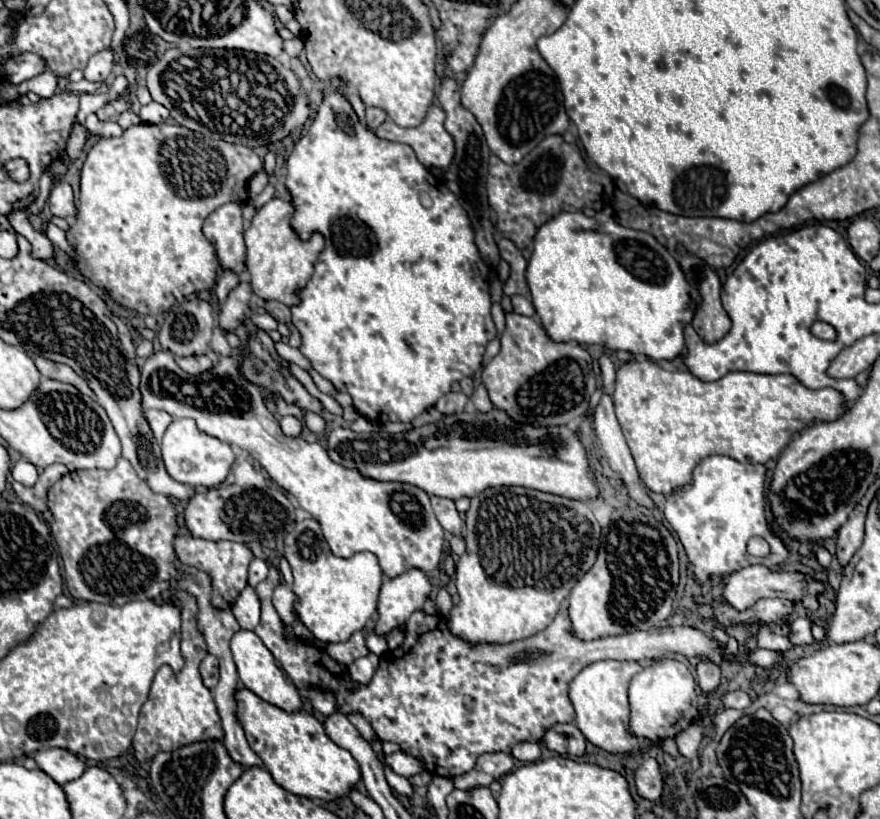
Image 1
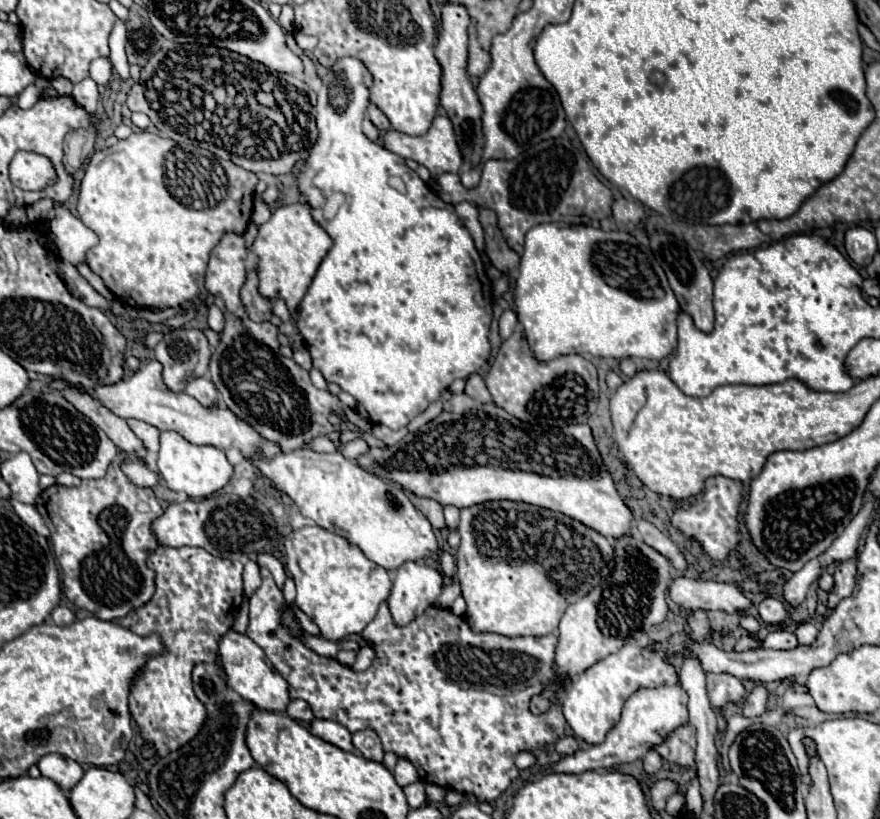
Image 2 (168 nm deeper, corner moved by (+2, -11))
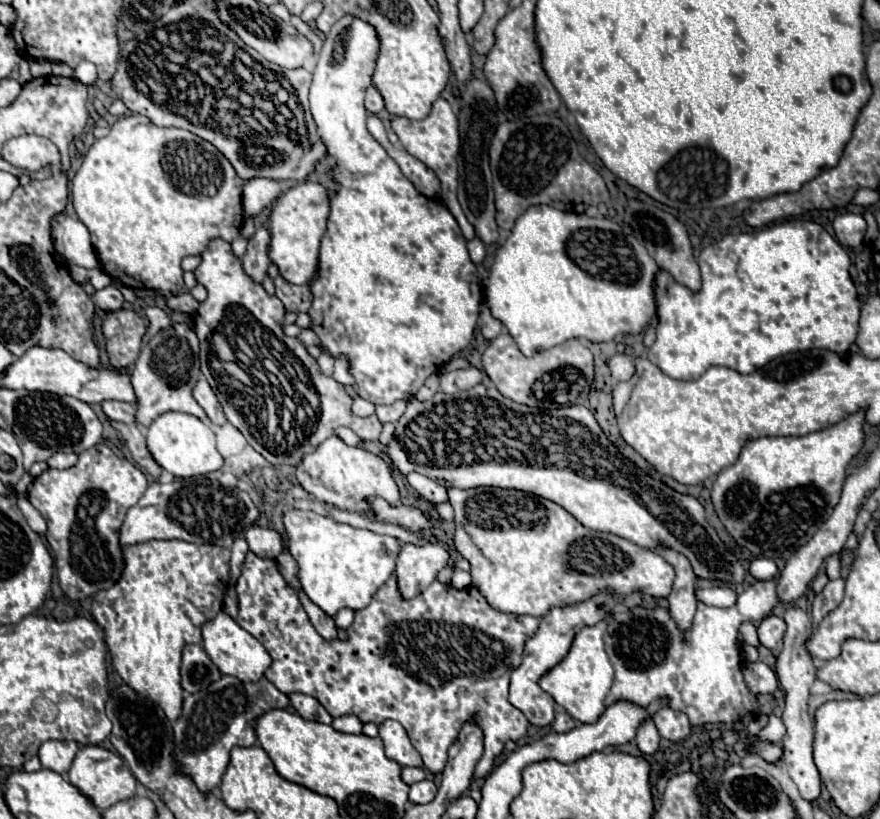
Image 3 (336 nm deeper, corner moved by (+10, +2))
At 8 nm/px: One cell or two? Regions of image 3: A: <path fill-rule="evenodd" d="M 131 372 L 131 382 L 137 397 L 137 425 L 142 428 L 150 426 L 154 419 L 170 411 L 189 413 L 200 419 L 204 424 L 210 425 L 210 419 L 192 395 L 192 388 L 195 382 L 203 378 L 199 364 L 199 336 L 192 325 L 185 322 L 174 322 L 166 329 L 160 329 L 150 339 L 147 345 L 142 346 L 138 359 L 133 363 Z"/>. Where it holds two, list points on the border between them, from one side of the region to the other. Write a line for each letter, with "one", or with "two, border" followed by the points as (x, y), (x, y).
A: one

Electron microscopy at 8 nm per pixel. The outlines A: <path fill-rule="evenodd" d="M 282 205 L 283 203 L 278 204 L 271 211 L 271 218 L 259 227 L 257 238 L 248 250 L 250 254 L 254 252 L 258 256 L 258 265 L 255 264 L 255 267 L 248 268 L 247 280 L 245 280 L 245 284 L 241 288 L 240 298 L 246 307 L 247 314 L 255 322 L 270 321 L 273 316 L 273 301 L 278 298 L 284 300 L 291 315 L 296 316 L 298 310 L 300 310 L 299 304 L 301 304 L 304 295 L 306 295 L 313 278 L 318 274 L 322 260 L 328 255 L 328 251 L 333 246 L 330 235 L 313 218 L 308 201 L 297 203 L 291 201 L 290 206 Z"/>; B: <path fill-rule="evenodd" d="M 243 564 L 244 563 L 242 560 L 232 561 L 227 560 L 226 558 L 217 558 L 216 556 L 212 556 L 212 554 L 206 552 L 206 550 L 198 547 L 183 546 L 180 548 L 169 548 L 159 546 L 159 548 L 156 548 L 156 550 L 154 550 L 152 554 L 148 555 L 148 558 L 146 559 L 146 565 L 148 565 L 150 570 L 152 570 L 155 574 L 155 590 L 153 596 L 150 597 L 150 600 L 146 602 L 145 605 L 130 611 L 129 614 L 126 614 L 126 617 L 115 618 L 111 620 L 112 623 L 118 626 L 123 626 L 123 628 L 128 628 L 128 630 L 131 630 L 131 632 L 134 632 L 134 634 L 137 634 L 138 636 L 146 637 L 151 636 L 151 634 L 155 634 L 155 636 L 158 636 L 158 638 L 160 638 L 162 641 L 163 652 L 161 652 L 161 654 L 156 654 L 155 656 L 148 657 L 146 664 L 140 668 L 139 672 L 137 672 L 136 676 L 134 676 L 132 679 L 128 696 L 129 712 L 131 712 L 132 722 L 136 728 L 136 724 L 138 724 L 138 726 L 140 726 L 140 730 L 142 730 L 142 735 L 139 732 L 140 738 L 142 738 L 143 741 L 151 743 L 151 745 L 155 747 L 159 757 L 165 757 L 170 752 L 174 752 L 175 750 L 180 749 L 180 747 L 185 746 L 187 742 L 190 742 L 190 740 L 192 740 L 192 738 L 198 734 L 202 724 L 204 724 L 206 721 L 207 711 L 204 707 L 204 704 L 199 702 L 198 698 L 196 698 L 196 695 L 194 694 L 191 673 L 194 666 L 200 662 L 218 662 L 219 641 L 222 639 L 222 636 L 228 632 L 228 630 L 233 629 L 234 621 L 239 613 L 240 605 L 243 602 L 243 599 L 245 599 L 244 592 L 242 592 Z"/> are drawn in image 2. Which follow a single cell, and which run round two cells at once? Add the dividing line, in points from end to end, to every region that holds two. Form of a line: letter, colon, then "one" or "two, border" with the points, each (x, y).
A: two, border (255, 266), (258, 290), (263, 296), (268, 297), (272, 301)
B: one

